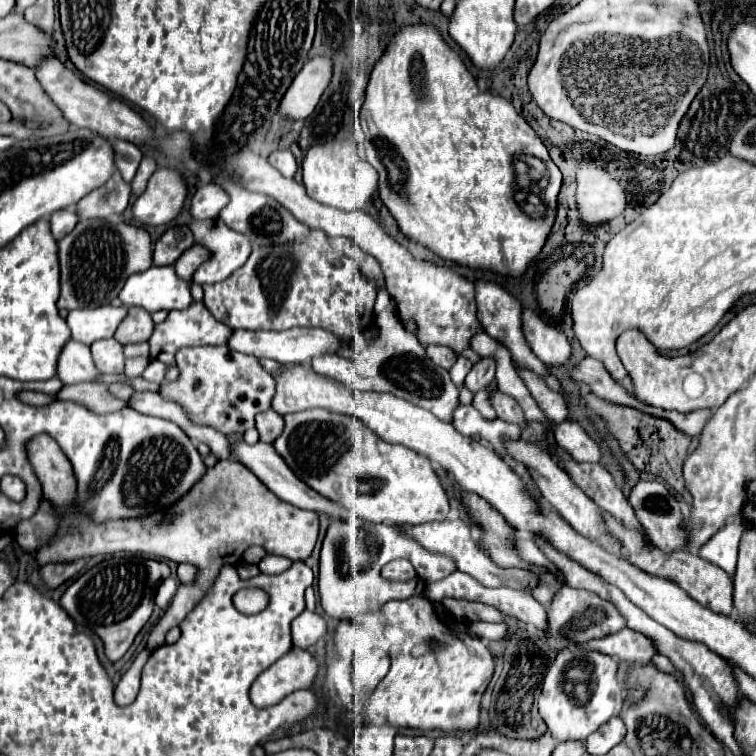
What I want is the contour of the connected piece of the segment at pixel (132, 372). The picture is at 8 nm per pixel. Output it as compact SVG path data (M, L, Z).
M143 357L127 359L127 363L125 363L125 375L129 375L129 377L141 375L141 371L147 367L147 363L149 363L149 359L143 359Z

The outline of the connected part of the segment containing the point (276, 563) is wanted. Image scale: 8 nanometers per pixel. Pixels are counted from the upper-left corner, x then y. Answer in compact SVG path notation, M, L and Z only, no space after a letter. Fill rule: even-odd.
M265 555L261 561L259 561L259 569L261 573L267 573L267 575L277 575L281 571L285 571L285 567L289 567L289 559L285 557L279 557L279 555Z

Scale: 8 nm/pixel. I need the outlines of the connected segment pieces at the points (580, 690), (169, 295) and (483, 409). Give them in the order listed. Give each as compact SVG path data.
M563 649L543 677L539 715L557 741L585 741L605 721L619 715L623 707L623 683L618 679L618 662L599 651Z
M151 267L131 275L119 293L125 307L145 307L149 313L165 309L187 309L193 303L189 283L179 279L175 267Z
M491 381L491 385L487 385L485 389L481 389L481 391L477 391L475 395L473 395L473 407L485 417L485 419L495 419L497 415L495 415L495 411L493 411L493 407L491 407L491 393L495 393L497 391L497 383L495 381Z

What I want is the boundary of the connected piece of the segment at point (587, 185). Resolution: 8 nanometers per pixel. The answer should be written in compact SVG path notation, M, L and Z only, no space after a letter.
M591 157L577 161L577 211L585 229L599 227L627 209L627 195L619 179Z

